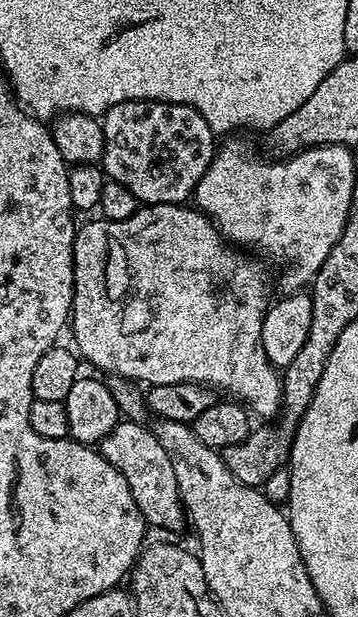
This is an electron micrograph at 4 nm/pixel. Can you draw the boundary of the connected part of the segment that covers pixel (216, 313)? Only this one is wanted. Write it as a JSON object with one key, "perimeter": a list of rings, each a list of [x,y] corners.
{"perimeter":[[[185,203],[181,204],[148,204],[139,207],[136,214],[132,214],[132,218],[127,220],[107,220],[105,218],[97,218],[91,224],[86,224],[77,229],[74,234],[74,307],[71,311],[70,318],[68,321],[69,327],[74,327],[74,344],[73,347],[76,349],[77,355],[81,357],[83,361],[86,360],[91,364],[94,369],[102,374],[109,374],[110,376],[120,376],[126,380],[133,380],[135,382],[141,382],[143,385],[149,386],[152,384],[171,384],[172,382],[192,382],[193,384],[204,384],[207,388],[217,390],[219,393],[227,392],[227,397],[233,398],[237,403],[245,406],[255,417],[258,416],[270,416],[266,418],[274,418],[279,415],[282,407],[282,376],[280,375],[279,369],[275,368],[273,364],[268,362],[268,358],[262,355],[262,339],[260,338],[260,330],[262,329],[262,323],[266,317],[266,310],[272,303],[272,295],[270,296],[270,280],[266,277],[266,272],[262,269],[263,261],[255,258],[253,255],[245,256],[245,251],[239,250],[237,247],[231,246],[224,239],[221,232],[218,231],[214,221],[204,212],[198,211],[197,207],[187,206]]]}

